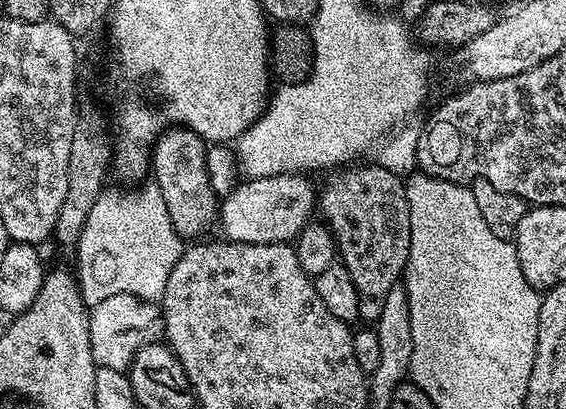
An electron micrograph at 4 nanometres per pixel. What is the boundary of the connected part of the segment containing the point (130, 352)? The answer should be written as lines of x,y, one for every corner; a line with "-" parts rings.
129,293
111,296
90,309
88,334
93,363
98,368
125,372
144,343
158,341
165,331
161,309
152,301
142,301

